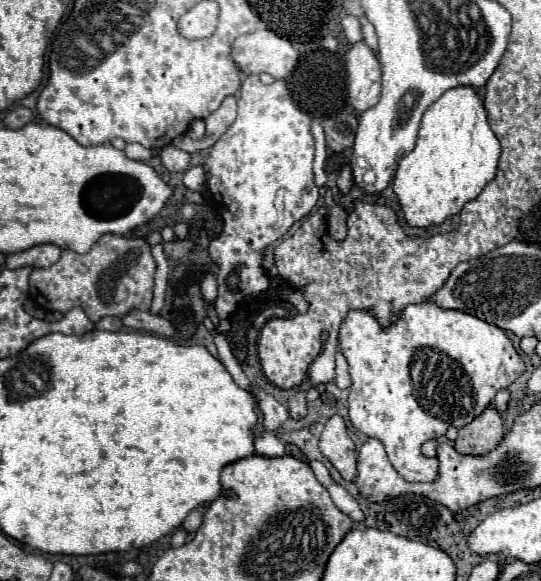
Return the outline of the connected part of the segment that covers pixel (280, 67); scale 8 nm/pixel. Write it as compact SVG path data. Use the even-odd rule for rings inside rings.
M264 29L240 35L232 45L232 59L246 75L268 73L284 79L296 67L298 51L288 39Z

